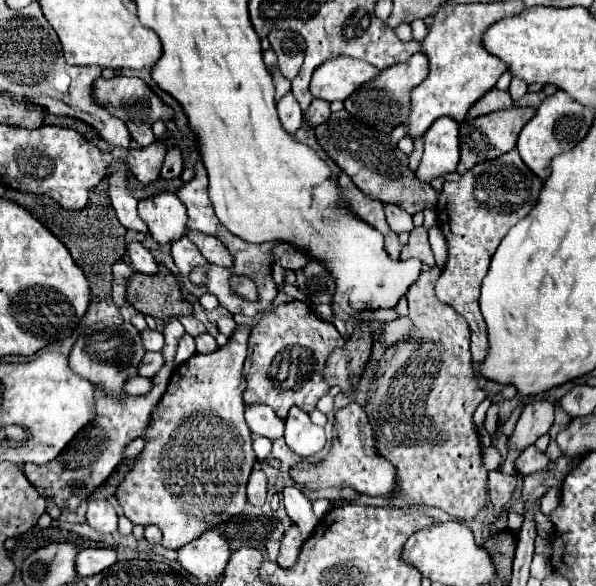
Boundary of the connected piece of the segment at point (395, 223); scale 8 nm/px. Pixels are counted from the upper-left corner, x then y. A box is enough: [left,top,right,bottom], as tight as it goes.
[384,205,412,233]

